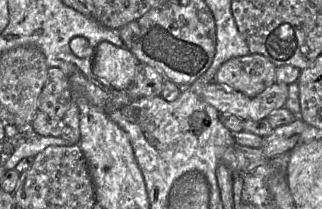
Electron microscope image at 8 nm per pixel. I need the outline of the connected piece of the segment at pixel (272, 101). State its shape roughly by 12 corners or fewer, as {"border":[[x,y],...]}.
{"border":[[212,82],[201,91],[220,114],[243,121],[285,106],[287,84],[249,97]]}

